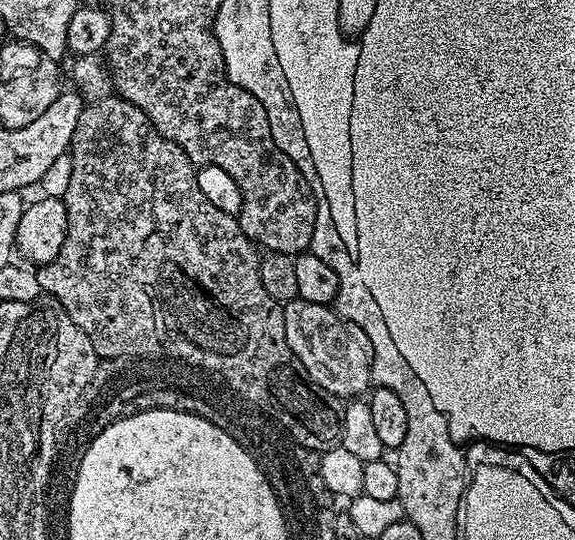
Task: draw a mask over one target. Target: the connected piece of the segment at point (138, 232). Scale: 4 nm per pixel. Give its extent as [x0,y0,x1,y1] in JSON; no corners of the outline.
[37,93,343,452]

